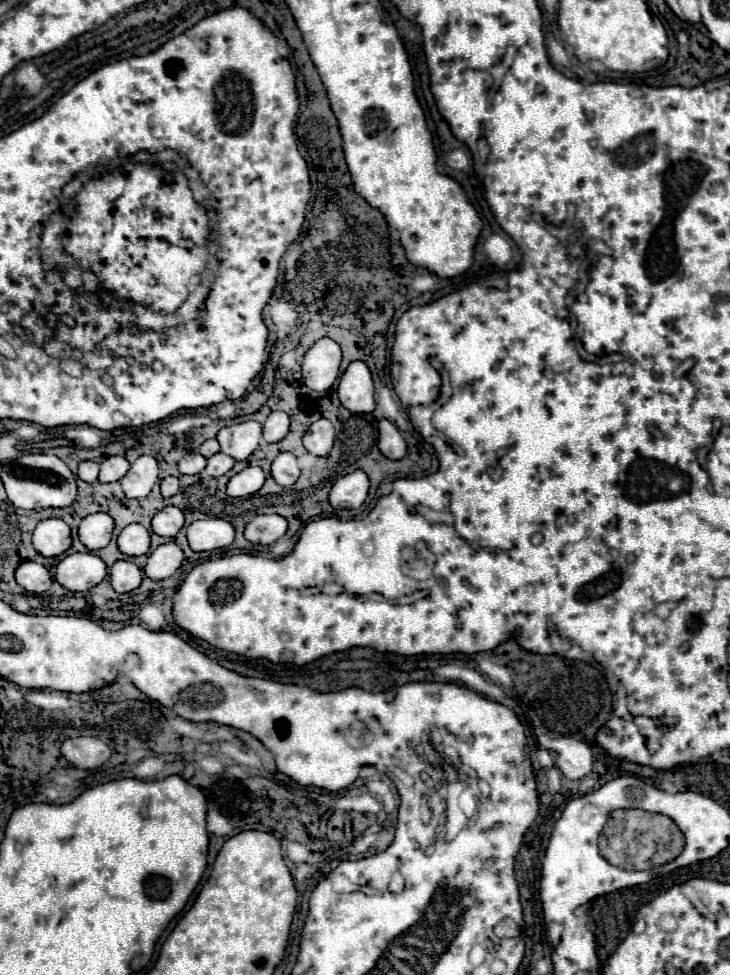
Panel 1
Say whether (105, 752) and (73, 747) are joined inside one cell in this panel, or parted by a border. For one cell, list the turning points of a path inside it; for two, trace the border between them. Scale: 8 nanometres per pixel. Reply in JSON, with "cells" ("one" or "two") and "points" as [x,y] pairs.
{"cells":"one","points":[[89,759]]}

